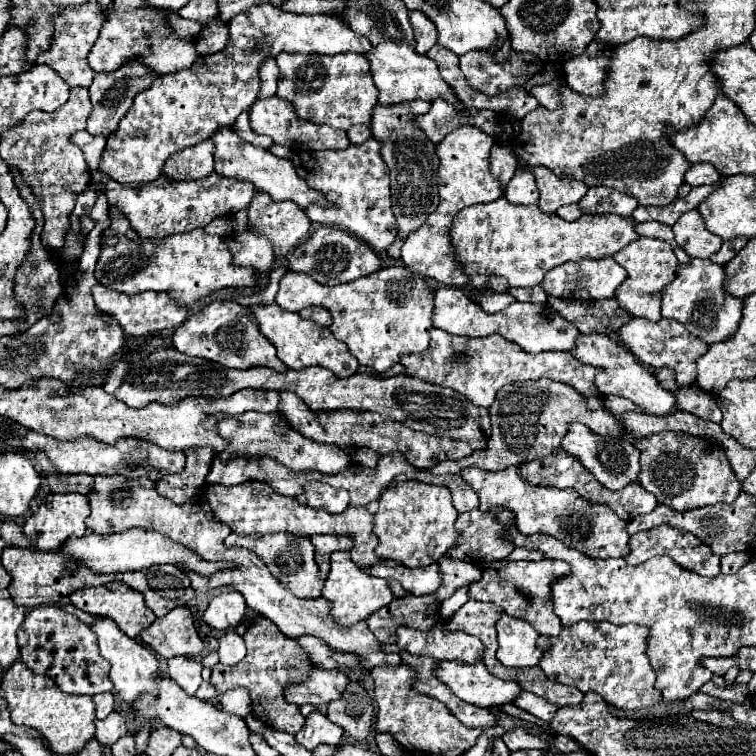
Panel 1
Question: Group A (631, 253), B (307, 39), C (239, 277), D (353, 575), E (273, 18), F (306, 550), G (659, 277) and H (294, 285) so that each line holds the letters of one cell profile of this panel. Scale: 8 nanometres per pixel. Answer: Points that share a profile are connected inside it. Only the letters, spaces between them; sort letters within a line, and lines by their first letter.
A G
B E
C
D
F
H

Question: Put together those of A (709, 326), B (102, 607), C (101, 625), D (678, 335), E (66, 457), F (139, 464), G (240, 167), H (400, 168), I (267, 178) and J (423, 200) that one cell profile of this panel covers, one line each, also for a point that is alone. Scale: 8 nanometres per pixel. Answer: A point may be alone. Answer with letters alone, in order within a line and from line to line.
A
B
C
D
E F
G I
H J

